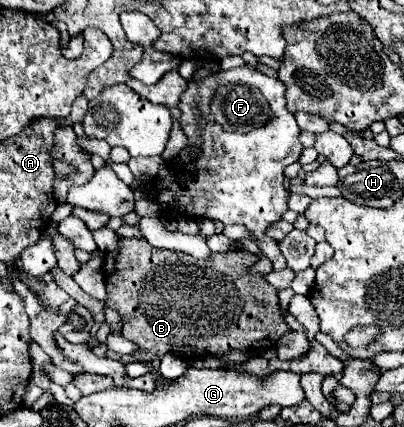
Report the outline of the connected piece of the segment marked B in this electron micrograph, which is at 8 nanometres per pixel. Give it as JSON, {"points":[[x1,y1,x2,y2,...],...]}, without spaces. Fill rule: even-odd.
{"points":[[122,238,112,254,104,254,104,274,108,290,106,306,114,308,120,314,124,338,138,346,132,358,136,362,150,362,154,356,174,352,190,360,204,354,216,356,232,348,246,352,274,348,278,340,286,332,290,332,290,326,284,324,280,316,278,290,266,282,264,274,250,272,256,262,258,256,242,248,232,248,222,254,214,252,208,260,198,260,184,252,154,248,144,238],[256,300,262,300,264,306,260,306]]}

